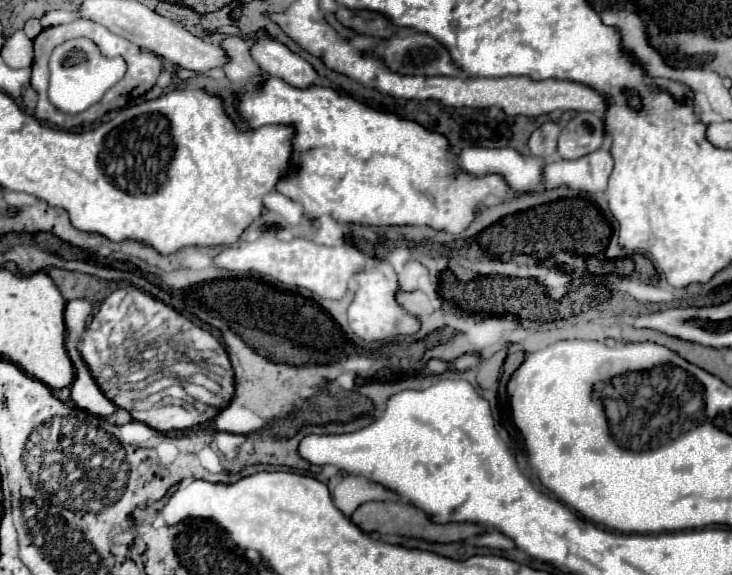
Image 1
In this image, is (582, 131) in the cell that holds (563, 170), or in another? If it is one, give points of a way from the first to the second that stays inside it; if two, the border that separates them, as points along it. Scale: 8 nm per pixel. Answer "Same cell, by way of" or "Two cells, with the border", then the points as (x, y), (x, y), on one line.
Two cells, with the border (558, 158), (565, 160), (579, 159), (599, 149), (606, 139)

